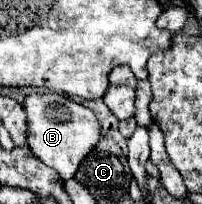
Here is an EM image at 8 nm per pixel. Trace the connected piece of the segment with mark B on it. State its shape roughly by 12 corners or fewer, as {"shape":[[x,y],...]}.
{"shape":[[60,93],[22,103],[34,157],[74,177],[94,149],[94,113]]}

